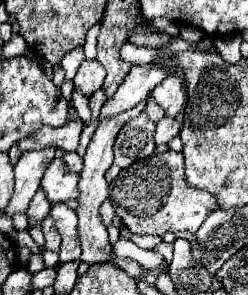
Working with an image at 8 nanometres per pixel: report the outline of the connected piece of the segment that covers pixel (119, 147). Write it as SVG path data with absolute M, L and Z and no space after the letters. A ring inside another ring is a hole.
M141 112L137 118L127 122L121 128L113 146L115 164L119 168L127 168L135 160L151 156L155 152L153 132L155 132L155 122L145 112Z

